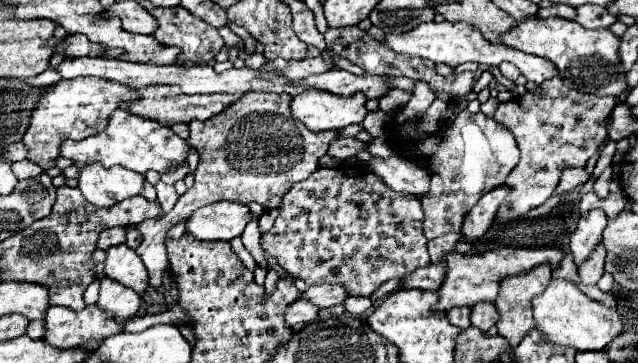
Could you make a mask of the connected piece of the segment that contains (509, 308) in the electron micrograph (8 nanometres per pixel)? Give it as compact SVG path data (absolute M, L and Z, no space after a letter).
M541 263L539 267L533 267L531 271L525 271L523 275L513 275L513 277L503 279L503 283L499 283L499 295L495 299L495 307L499 311L497 331L509 343L519 345L519 341L525 337L525 333L535 327L533 315L531 315L531 299L535 295L543 293L543 289L549 285L549 281L551 281L551 269L547 263Z

